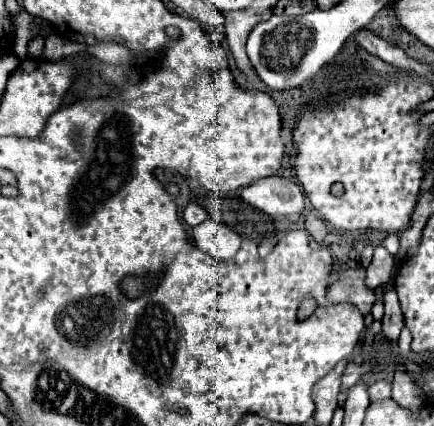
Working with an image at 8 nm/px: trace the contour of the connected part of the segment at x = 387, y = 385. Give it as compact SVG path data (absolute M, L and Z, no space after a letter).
M379 379L369 387L371 401L379 401L385 397L391 397L391 381L389 379Z

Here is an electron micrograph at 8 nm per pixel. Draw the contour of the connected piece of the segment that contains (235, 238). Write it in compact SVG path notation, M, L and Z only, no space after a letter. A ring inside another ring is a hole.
M207 219L205 223L197 225L193 229L193 237L199 249L219 259L231 259L241 247L241 237L225 223L219 223L215 219Z

